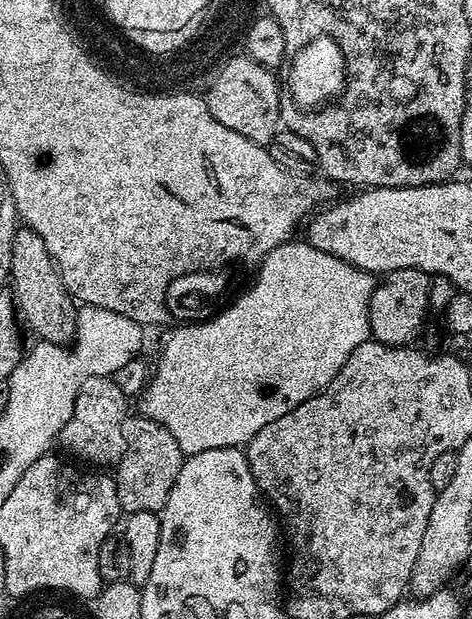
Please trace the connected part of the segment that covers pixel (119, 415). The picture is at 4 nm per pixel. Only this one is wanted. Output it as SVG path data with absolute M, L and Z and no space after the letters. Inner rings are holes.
M89 376L80 386L73 416L57 436L56 445L68 459L97 470L116 467L121 460L125 452L121 423L128 416L129 409L122 388L115 381L110 376Z

